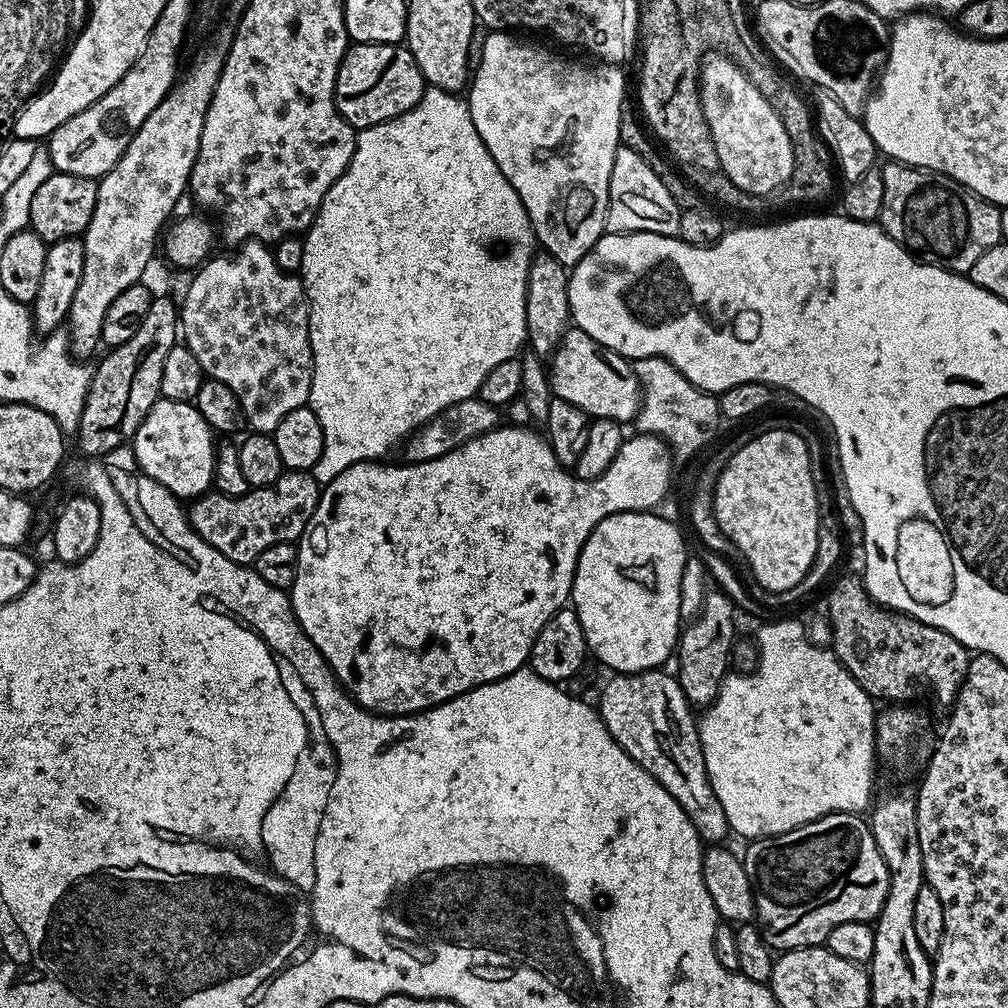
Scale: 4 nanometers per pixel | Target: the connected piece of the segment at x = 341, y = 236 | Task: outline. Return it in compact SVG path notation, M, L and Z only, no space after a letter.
M431 86L425 87L422 98L410 110L398 114L392 120L357 131L356 149L350 158L348 169L338 178L338 182L334 182L334 186L330 186L326 198L322 198L322 206L307 232L303 233L302 239L304 249L302 250L302 266L298 275L304 282L304 293L308 296L308 333L312 347L312 385L308 395L308 404L312 413L318 418L324 435L322 458L318 458L318 462L310 471L312 477L323 486L329 484L334 478L338 478L338 474L342 474L342 470L346 470L358 462L363 460L379 461L391 448L398 447L400 443L403 445L427 420L435 418L446 406L454 406L454 402L462 402L466 398L477 395L486 374L490 374L490 370L494 370L494 366L498 366L498 362L513 359L525 347L528 339L526 334L526 278L537 242L536 237L532 235L532 223L528 221L528 215L514 190L514 186L510 186L510 182L506 182L506 174L502 174L502 170L498 170L498 162L494 162L494 158L490 158L490 150L486 150L486 142L482 142L482 138L474 126L474 118L470 118L467 99L463 95Z

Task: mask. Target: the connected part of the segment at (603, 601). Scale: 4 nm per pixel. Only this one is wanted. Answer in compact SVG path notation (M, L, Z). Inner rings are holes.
M645 510L643 512L619 512L613 516L608 516L598 526L594 526L592 533L586 538L586 542L580 551L580 557L576 563L576 573L572 583L572 594L570 597L571 607L576 609L578 622L582 622L584 637L588 643L589 653L597 656L606 667L612 668L613 673L627 674L629 672L647 672L649 670L659 669L661 666L669 663L670 657L675 653L678 643L678 637L682 631L682 619L680 620L680 579L684 576L684 563L688 556L684 553L684 536L668 520L656 516L655 511Z

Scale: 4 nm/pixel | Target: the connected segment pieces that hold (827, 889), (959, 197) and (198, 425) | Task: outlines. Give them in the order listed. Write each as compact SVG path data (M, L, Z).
M831 812L781 836L756 838L751 843L742 852L742 859L752 883L756 907L754 923L769 948L780 952L788 952L792 948L814 948L827 941L834 926L859 920L872 922L880 915L888 893L888 871L874 842L869 821L863 815Z
M888 162L880 168L882 176L882 202L878 223L884 233L894 242L898 242L907 252L926 264L937 264L950 272L968 273L994 245L1002 240L1002 218L1000 208L983 200L964 185L952 180L941 172L932 172L929 168L914 168L911 164Z
M163 398L156 400L142 426L138 426L130 447L140 470L154 478L154 482L170 489L181 502L191 502L213 487L212 471L216 465L218 440L206 418L198 414L195 403Z

